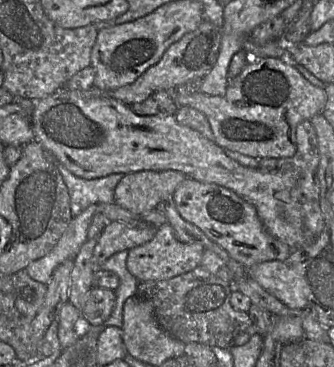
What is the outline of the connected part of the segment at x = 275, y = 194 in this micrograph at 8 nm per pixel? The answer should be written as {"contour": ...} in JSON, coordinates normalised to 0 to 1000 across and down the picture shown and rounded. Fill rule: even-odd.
{"contour":[[[189,237],[105,278],[90,332],[102,384],[120,390],[135,409],[165,425],[177,444],[234,482],[287,488],[341,471],[536,466],[560,485],[695,518],[763,561],[790,621],[808,640],[862,668],[874,681],[916,670],[892,480],[874,466],[790,469],[772,458],[728,452],[677,422],[671,406],[644,387],[536,338],[524,313],[416,316],[392,300],[389,289],[353,272],[251,262],[240,245],[207,245]]]}

